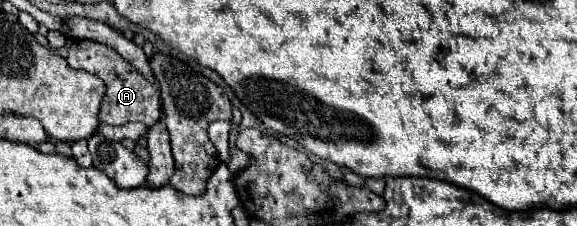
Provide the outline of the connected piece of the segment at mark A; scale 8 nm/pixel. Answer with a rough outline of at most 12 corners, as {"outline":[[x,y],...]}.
{"outline":[[72,41],[66,61],[104,81],[100,121],[152,127],[160,93],[112,47]]}

